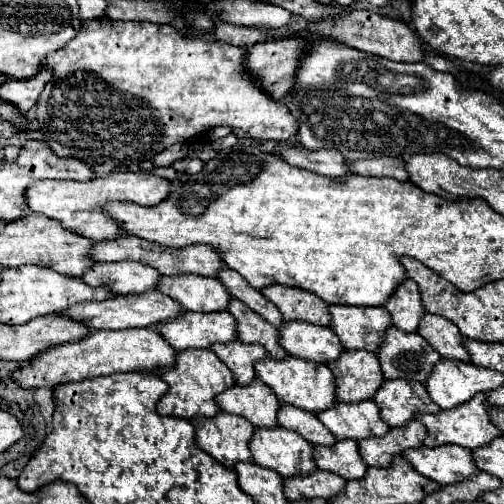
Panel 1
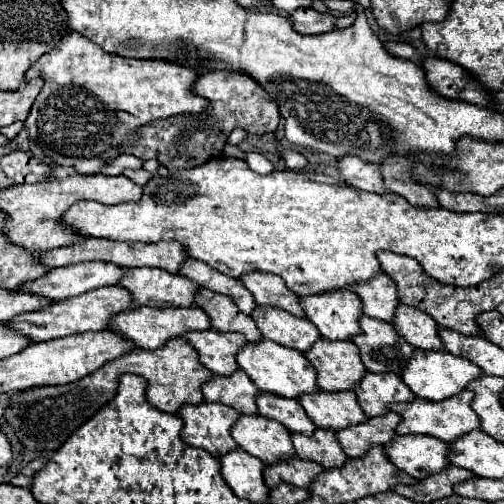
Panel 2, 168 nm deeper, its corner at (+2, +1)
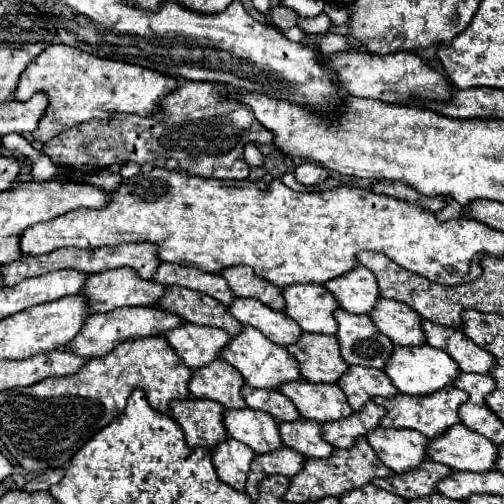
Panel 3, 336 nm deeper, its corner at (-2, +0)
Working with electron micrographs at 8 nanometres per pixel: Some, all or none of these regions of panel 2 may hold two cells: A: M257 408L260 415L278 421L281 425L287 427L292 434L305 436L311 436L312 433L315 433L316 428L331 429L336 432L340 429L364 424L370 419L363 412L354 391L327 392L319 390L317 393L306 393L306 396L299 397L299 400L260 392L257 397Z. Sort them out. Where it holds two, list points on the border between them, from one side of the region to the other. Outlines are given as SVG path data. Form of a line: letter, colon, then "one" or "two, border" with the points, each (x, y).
A: two, border (298, 400), (297, 402), (316, 427)

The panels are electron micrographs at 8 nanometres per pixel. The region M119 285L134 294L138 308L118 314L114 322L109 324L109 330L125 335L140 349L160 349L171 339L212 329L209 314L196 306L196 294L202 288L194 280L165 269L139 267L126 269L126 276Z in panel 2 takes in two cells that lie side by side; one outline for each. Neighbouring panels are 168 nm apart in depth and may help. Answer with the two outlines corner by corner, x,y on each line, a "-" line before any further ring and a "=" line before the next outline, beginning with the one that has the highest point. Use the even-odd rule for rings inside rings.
139,267
126,269
126,276
123,277
119,285
130,290
134,294
138,306
149,307
192,307
196,304
196,294
202,289
199,283
195,283
187,277
178,273
171,273
165,269
156,267
=
193,304
192,307
149,307
138,306
130,312
123,312
114,318
114,322
109,324
109,330
113,330
125,335
131,342
144,350
155,350
163,348
163,345
178,337
184,338
187,333
207,332
212,329
209,314
201,307

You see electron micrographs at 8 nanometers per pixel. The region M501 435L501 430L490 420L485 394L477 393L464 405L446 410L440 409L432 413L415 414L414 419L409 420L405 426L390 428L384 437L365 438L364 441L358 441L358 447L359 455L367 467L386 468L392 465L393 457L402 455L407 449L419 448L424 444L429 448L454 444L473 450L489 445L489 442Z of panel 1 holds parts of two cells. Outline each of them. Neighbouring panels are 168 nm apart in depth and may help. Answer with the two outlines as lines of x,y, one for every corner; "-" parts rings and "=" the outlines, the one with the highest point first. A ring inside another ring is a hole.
484,393
475,394
464,405
455,406
455,408
440,409
437,412
426,414
415,414
414,419
419,420
425,426
427,437
424,443
429,448
454,444
463,446
465,449
473,450
489,445
489,442
492,442
494,438
502,435
501,430
497,426
494,426
492,420
490,420
=
411,419
405,426
390,428
384,437
365,438
358,441
359,455
367,467
386,468
393,457
404,451
424,445
427,430
422,422

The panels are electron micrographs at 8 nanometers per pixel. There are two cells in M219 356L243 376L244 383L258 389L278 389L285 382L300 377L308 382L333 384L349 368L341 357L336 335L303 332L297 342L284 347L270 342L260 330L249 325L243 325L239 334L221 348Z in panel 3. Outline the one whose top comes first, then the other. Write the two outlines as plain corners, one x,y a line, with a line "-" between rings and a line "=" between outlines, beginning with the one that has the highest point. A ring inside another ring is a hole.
243,325
239,334
232,337
229,343
221,348
219,356
243,376
244,383
253,388
278,389
285,382
298,380
301,377
298,362
289,354
286,347
270,342
260,330
249,325
=
303,332
286,349
298,362
301,377
308,382
336,383
349,368
341,357
336,335

